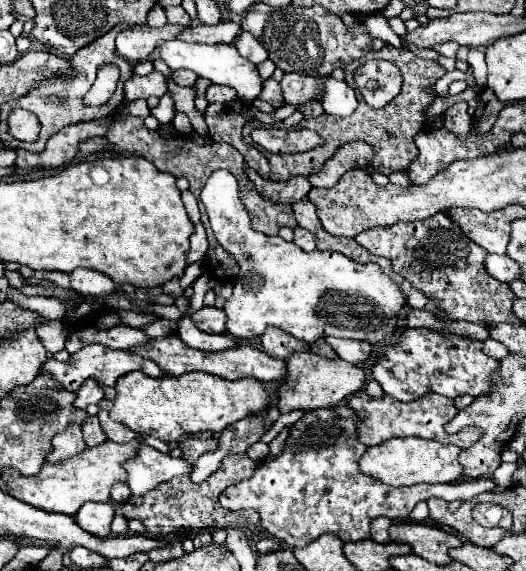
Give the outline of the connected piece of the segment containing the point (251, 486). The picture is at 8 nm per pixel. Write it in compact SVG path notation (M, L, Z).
M341 404L341 408L311 410L293 424L279 458L263 460L251 480L229 486L220 495L219 502L227 510L257 510L263 530L291 548L297 548L317 540L325 532L339 536L343 542L365 540L369 538L373 518L387 516L391 520L407 520L413 506L431 496L447 502L469 500L497 486L491 478L479 478L453 484L393 488L359 474L357 462L363 450L365 446L357 440L357 418L347 404Z

